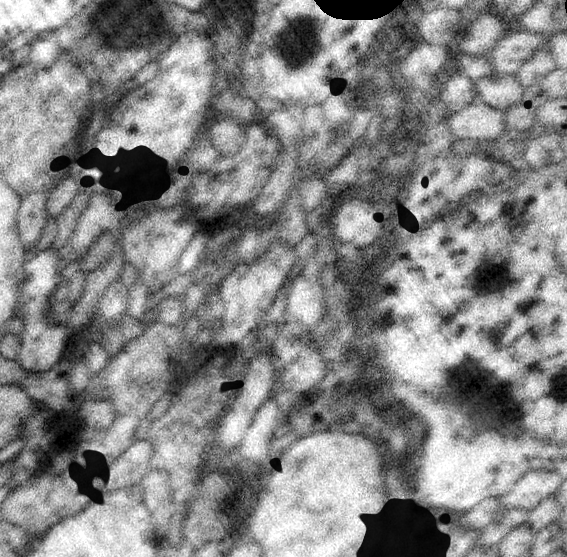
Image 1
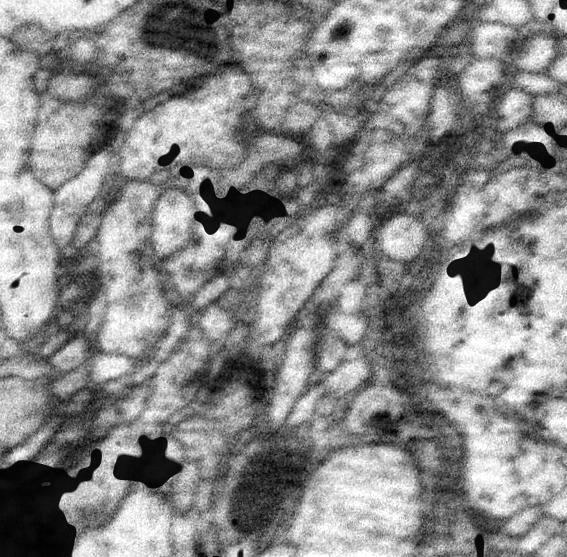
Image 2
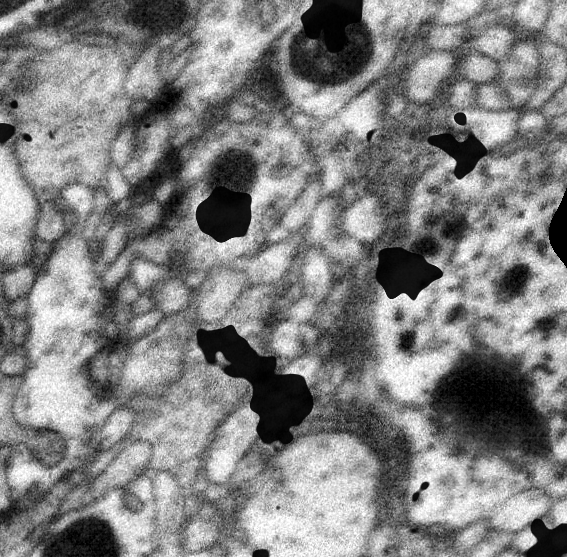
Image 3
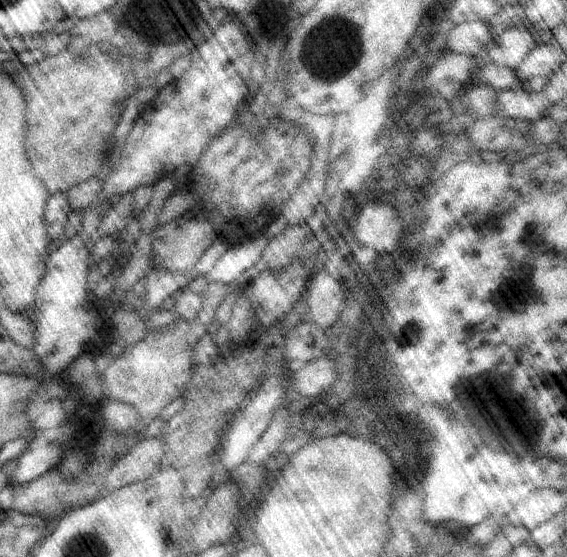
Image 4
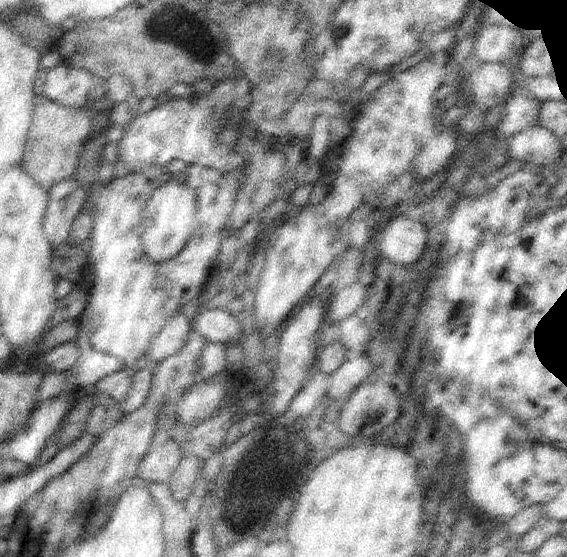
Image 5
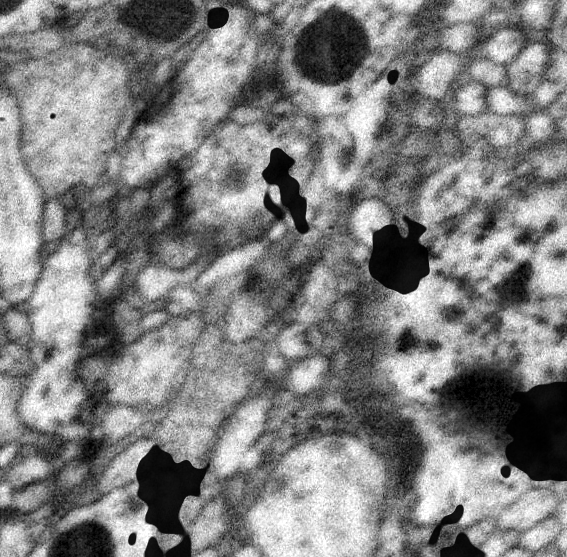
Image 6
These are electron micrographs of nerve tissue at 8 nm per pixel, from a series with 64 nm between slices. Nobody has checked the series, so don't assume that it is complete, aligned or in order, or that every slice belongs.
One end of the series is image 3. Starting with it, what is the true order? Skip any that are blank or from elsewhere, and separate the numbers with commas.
3, 6, 4, 1, 2, 5

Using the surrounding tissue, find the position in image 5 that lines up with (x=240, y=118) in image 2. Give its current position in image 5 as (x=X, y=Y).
(x=236, y=117)

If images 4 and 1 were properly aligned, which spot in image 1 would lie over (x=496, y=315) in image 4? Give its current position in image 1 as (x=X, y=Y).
(x=473, y=301)

